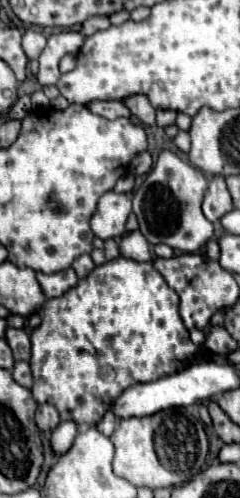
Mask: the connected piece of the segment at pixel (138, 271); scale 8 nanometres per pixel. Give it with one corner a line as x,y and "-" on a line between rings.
117,257
97,265
73,289
45,301
39,313
41,325
31,333
31,393
37,403
51,403
59,411
61,421
97,425
127,387
173,375
199,359
199,347
189,339
189,331
179,315
179,295
165,283
153,263

